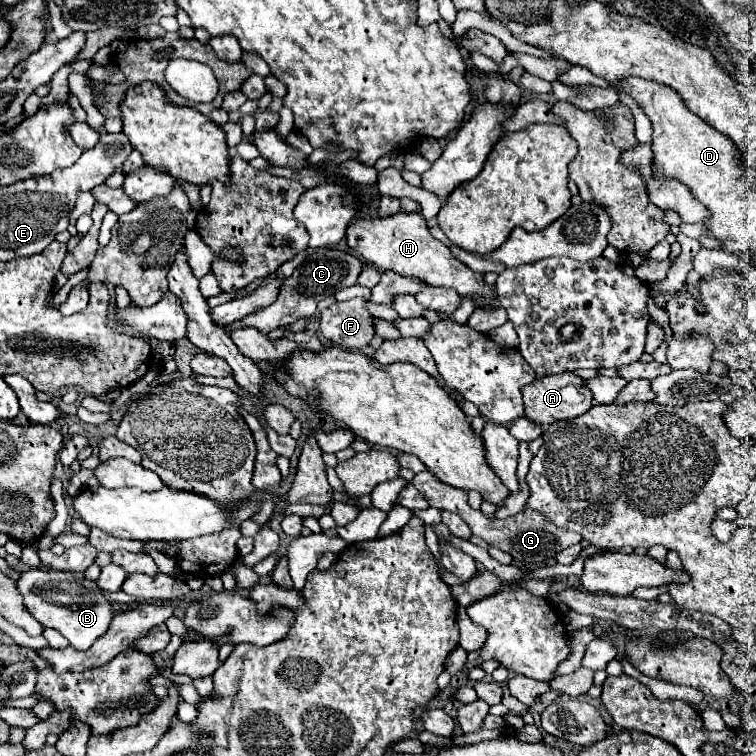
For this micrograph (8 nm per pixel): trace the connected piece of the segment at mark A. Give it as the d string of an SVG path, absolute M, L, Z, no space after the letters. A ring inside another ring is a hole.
M561 373L553 377L539 377L533 383L523 387L523 403L525 403L525 417L529 417L535 423L547 425L553 421L565 421L575 419L583 413L587 413L593 407L593 393L585 385L585 379L581 379L575 373Z

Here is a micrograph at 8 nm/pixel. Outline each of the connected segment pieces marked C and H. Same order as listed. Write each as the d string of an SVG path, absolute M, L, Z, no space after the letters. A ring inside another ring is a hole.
M307 249L305 251L307 257L305 261L293 271L291 277L287 277L279 289L279 299L265 307L265 309L259 309L257 313L253 315L247 315L245 319L241 321L235 321L233 325L225 327L225 331L235 331L237 327L245 327L245 325L251 325L251 327L257 327L259 331L263 333L269 333L277 327L283 327L283 325L289 325L301 317L313 317L315 315L315 309L317 309L317 303L323 301L325 297L329 295L335 295L339 289L343 287L351 287L355 285L361 269L363 269L363 263L359 257L347 253L347 251L339 251L339 249Z
M395 213L389 217L359 217L355 221L349 223L347 227L347 243L349 247L361 255L363 259L367 259L369 263L373 263L375 267L387 271L395 271L399 275L407 275L407 277L415 277L419 281L425 281L427 285L433 287L449 287L455 289L459 295L467 297L467 295L479 295L483 299L491 299L491 301L479 301L481 307L495 307L495 291L491 287L487 287L483 283L483 275L473 273L469 267L465 267L463 263L459 263L447 245L443 245L439 239L435 239L429 229L427 223L423 219L423 215L419 213Z

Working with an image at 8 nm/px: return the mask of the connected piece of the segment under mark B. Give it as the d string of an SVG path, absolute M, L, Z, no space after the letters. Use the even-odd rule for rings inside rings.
M31 569L21 575L21 579L17 581L17 589L25 597L27 611L43 627L57 629L77 651L87 651L101 635L105 635L115 617L113 603L107 601L105 593L97 587L97 583L87 581L83 573L43 573L41 569Z

